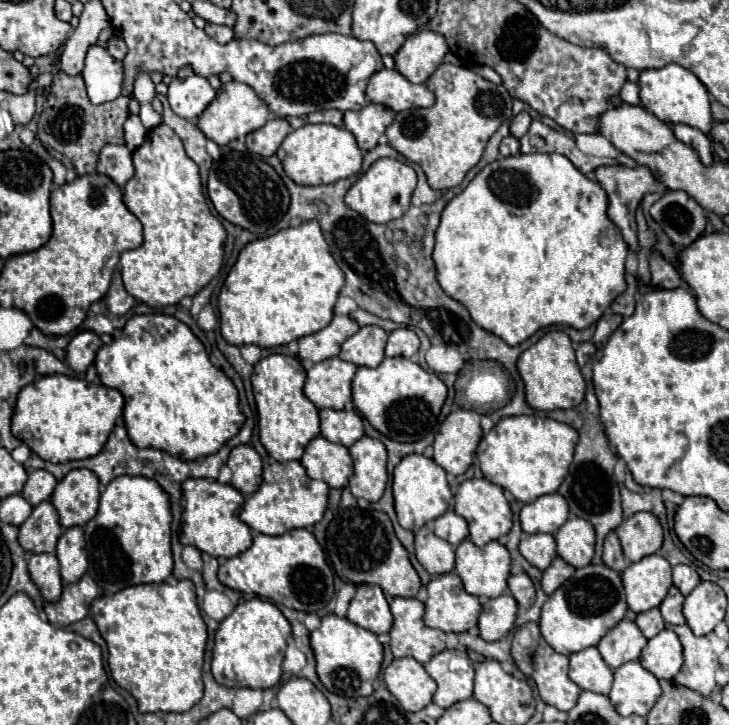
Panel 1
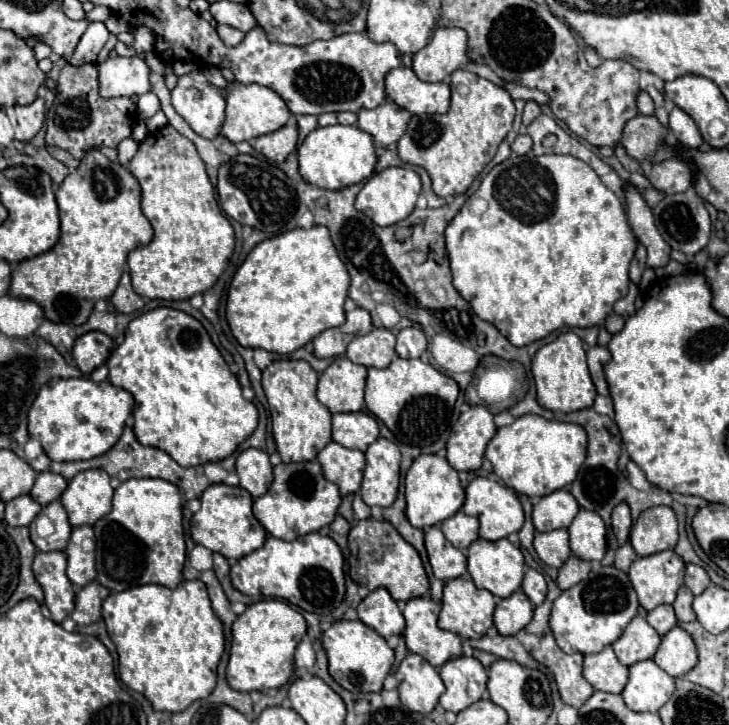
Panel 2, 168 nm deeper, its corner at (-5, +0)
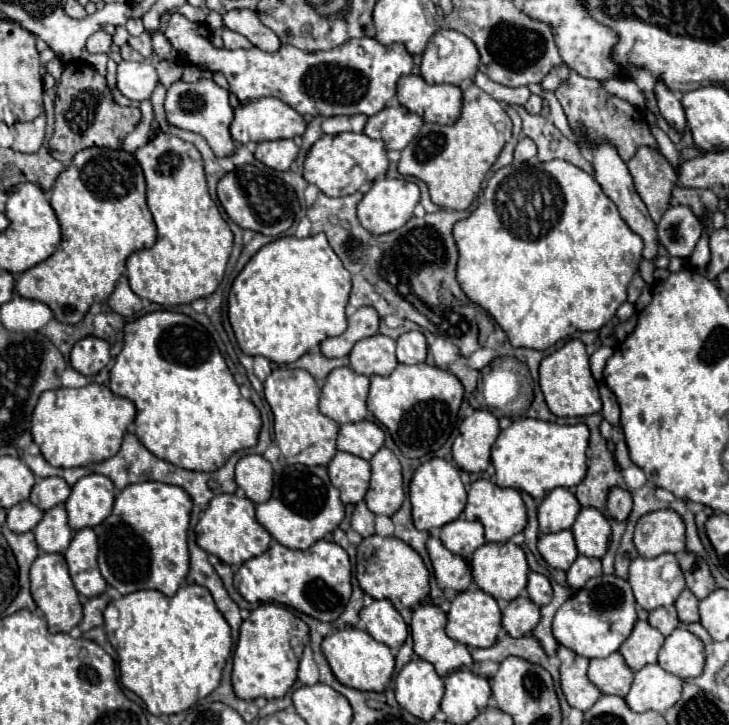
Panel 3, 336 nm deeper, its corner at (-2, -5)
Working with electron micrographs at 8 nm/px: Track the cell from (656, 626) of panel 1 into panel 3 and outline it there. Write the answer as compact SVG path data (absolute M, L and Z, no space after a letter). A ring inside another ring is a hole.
M666 606L666 608L656 608L650 612L648 616L648 624L658 628L664 636L670 636L670 632L678 626L678 616L676 616L676 608L674 606Z

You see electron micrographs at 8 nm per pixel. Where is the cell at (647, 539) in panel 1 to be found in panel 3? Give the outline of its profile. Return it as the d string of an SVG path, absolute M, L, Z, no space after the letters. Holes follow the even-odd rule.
M672 509L650 512L637 523L634 546L640 556L656 558L664 552L684 550L684 522Z

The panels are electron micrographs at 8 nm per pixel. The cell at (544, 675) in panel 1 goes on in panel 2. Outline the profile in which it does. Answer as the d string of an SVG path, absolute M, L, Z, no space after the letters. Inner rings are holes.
M547 635L541 639L539 649L533 649L531 655L553 671L561 699L567 705L579 709L593 695L595 691L593 685L589 685L583 677L583 655L581 653L573 653L573 655L563 653L557 647L553 635Z

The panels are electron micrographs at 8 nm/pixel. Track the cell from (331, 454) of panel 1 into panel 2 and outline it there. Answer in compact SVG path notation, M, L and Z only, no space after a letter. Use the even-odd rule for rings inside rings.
M331 441L319 455L317 461L323 467L323 475L335 483L341 495L357 493L363 481L365 453L359 449L347 449Z

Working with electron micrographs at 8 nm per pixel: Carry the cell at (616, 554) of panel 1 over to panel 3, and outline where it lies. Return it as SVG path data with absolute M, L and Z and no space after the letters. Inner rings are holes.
M612 488L610 496L608 496L608 504L606 504L608 516L614 518L616 522L626 522L630 510L632 510L632 498L630 498L630 494L626 490Z

